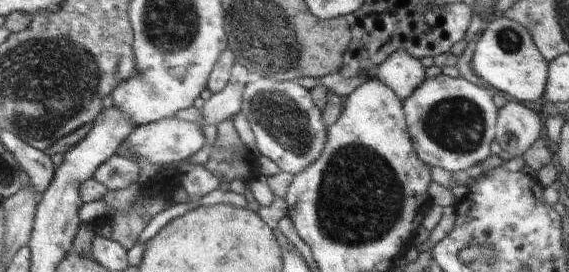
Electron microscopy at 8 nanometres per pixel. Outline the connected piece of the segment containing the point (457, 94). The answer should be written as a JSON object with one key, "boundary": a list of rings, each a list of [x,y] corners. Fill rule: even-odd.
{"boundary":[[[441,73],[425,78],[402,104],[415,151],[429,167],[464,172],[490,155],[489,145],[495,137],[498,116],[490,89],[483,89],[461,76],[455,78]]]}

